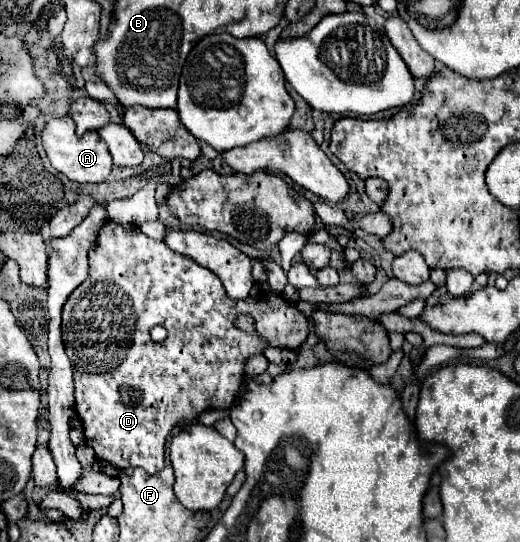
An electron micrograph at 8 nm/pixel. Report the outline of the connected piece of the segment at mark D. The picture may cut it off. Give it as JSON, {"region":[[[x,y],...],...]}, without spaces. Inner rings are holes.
{"region":[[[108,220],[104,224],[104,228],[98,234],[98,242],[96,248],[92,248],[92,256],[88,256],[90,262],[90,276],[88,280],[84,280],[84,284],[80,284],[80,288],[76,288],[76,292],[72,292],[72,296],[66,300],[64,304],[64,312],[62,312],[62,338],[66,344],[66,352],[68,358],[72,360],[72,368],[74,368],[74,398],[76,398],[76,414],[84,426],[84,436],[86,436],[86,444],[94,450],[96,460],[104,460],[108,464],[112,464],[118,470],[126,470],[126,468],[144,468],[148,474],[156,474],[160,472],[166,464],[164,464],[164,450],[166,450],[166,438],[172,432],[172,428],[180,422],[180,420],[192,420],[198,418],[204,410],[230,410],[232,404],[236,402],[236,396],[240,392],[240,386],[244,384],[244,364],[250,356],[260,354],[266,346],[286,348],[294,350],[298,348],[306,336],[308,336],[308,320],[306,316],[300,314],[300,310],[284,300],[278,292],[274,292],[268,284],[256,284],[252,288],[252,296],[248,296],[248,300],[244,302],[234,302],[226,296],[224,286],[220,284],[220,278],[214,272],[208,272],[208,268],[196,264],[194,260],[188,260],[188,256],[182,256],[174,250],[170,250],[164,242],[156,242],[152,238],[148,238],[146,234],[142,234],[136,226],[122,226],[116,224],[112,220]],[[240,314],[248,314],[254,318],[254,326],[257,332],[248,334],[240,328],[236,328],[236,318]],[[154,326],[164,326],[168,330],[166,340],[162,342],[154,342],[150,338],[150,330]]]}

